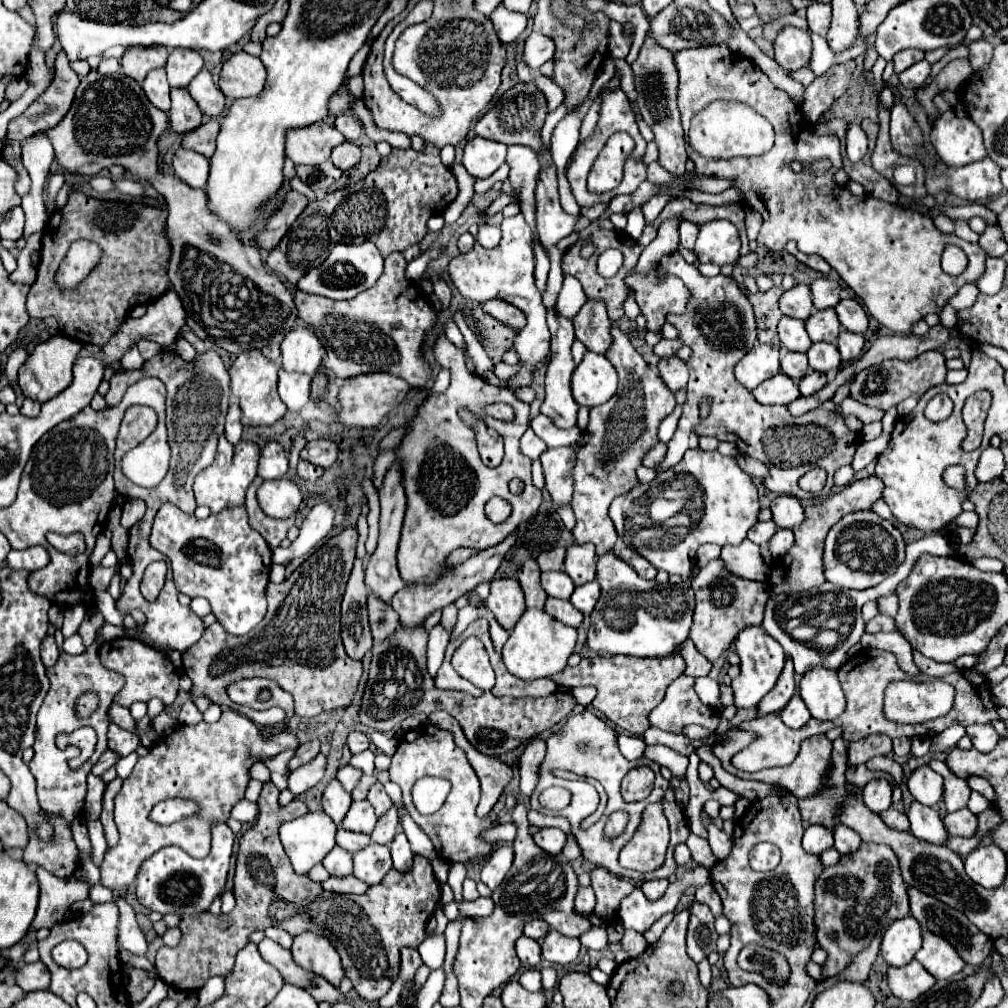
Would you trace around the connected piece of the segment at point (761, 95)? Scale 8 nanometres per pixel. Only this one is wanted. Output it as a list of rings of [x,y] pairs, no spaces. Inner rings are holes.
[[[710,45],[698,49],[682,49],[676,53],[680,73],[678,109],[682,113],[685,134],[694,113],[702,111],[714,99],[736,99],[764,115],[776,131],[776,143],[766,155],[736,157],[728,161],[704,159],[686,147],[688,157],[696,165],[696,173],[704,177],[732,179],[734,189],[742,191],[740,205],[762,215],[758,243],[770,251],[782,251],[794,239],[802,253],[820,255],[844,279],[844,283],[864,301],[870,315],[896,333],[912,333],[912,323],[928,313],[940,313],[948,299],[966,283],[974,283],[986,269],[986,251],[976,243],[966,243],[956,235],[942,235],[930,217],[902,209],[876,197],[854,197],[846,187],[834,181],[834,173],[842,167],[840,141],[836,135],[816,135],[814,127],[802,117],[800,107],[786,91],[772,85],[766,73],[752,61],[736,55],[728,45]],[[828,157],[832,169],[820,177],[810,173],[794,173],[788,165],[798,159],[812,163]],[[946,245],[956,245],[968,255],[968,267],[960,275],[948,275],[940,267]]]

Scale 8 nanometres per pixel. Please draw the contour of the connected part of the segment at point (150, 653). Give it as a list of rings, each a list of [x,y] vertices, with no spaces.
[[[120,637],[120,639],[112,639],[100,645],[100,661],[106,669],[118,671],[124,675],[126,683],[120,689],[120,693],[114,697],[116,703],[130,707],[136,701],[150,701],[152,697],[158,697],[164,701],[164,705],[172,705],[176,695],[178,695],[178,681],[180,675],[176,671],[176,667],[172,665],[172,661],[168,659],[166,653],[160,653],[158,649],[152,649],[150,645],[138,641],[138,639],[130,639],[130,637]]]

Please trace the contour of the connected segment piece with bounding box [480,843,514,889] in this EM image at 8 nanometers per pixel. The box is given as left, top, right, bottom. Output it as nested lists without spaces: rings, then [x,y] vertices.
[[[504,843],[500,847],[496,847],[494,853],[490,853],[490,857],[486,859],[486,863],[482,867],[482,873],[480,873],[482,875],[482,881],[490,889],[496,889],[504,881],[508,869],[512,865],[512,857],[514,857],[512,847],[510,845],[504,845]]]

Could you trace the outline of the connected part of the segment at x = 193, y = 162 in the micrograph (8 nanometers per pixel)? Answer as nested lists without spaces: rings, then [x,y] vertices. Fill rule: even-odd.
[[[178,149],[174,155],[174,173],[178,179],[182,179],[186,185],[194,189],[204,189],[208,181],[208,159],[188,151],[188,149]]]

